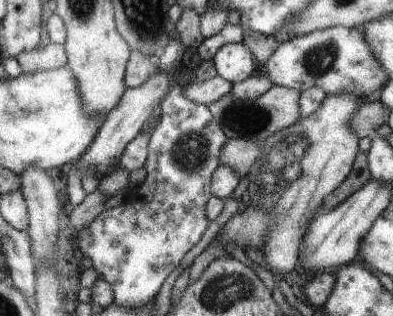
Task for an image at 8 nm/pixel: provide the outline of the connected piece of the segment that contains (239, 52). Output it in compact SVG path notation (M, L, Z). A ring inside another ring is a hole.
M226 43L212 57L216 75L235 83L259 70L252 53L242 43Z

